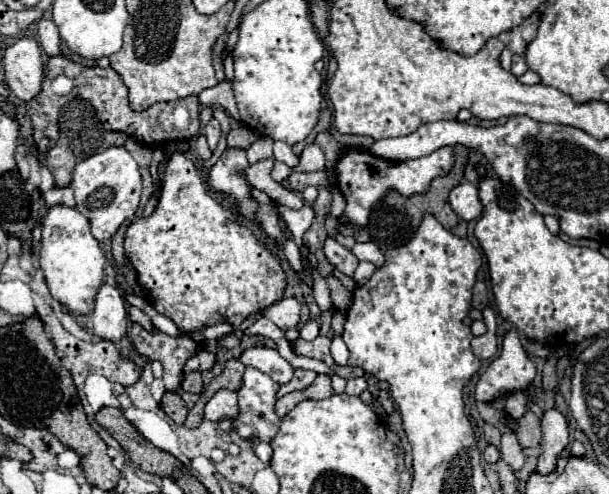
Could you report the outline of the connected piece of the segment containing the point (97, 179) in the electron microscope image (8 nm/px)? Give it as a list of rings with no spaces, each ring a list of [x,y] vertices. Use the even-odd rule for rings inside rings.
[[[111,146],[105,152],[81,160],[73,170],[71,186],[75,190],[75,208],[89,218],[91,234],[97,240],[111,238],[117,228],[135,214],[141,198],[141,174],[133,156],[125,146]]]

